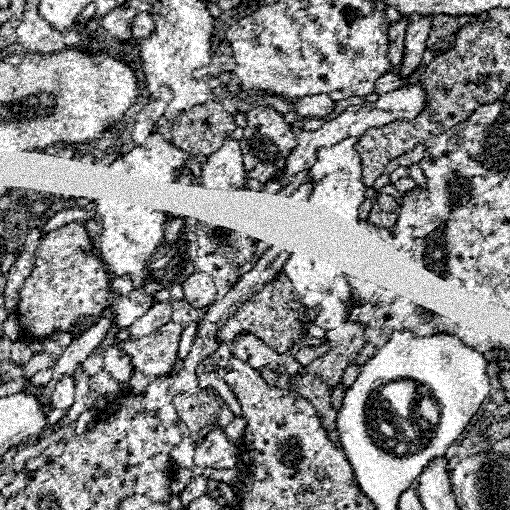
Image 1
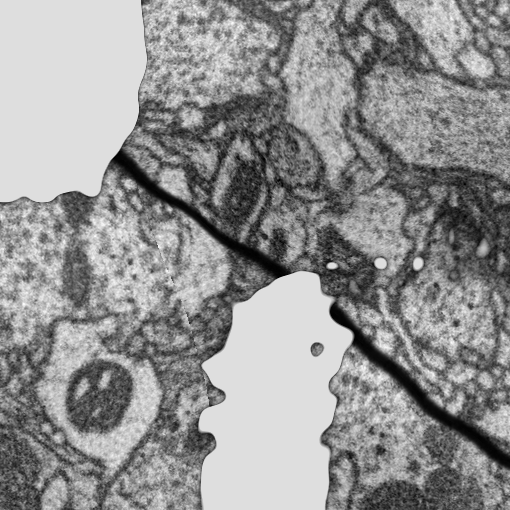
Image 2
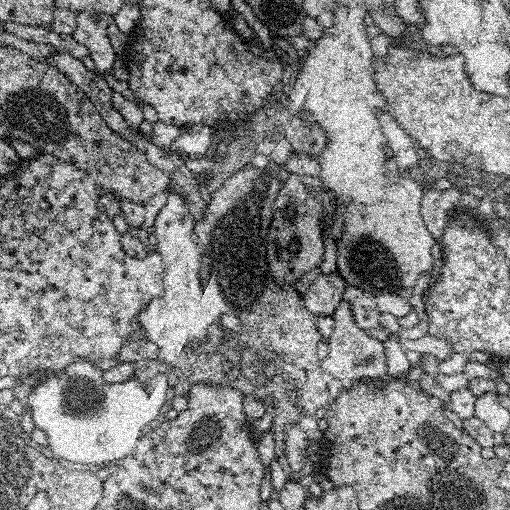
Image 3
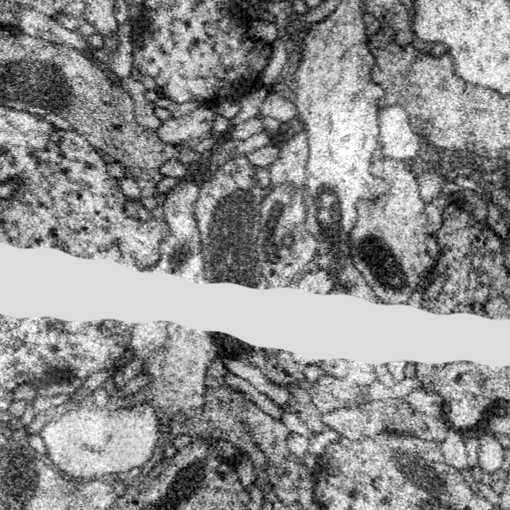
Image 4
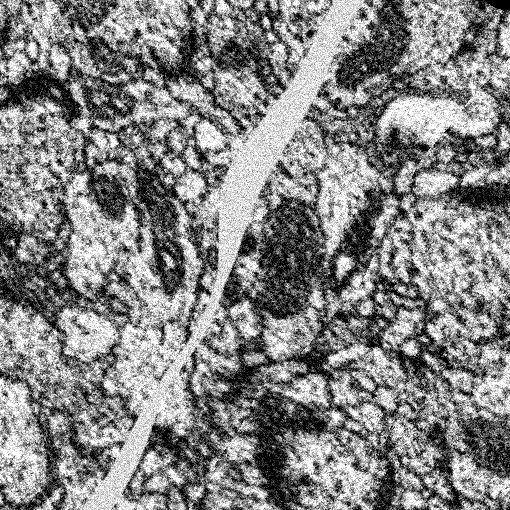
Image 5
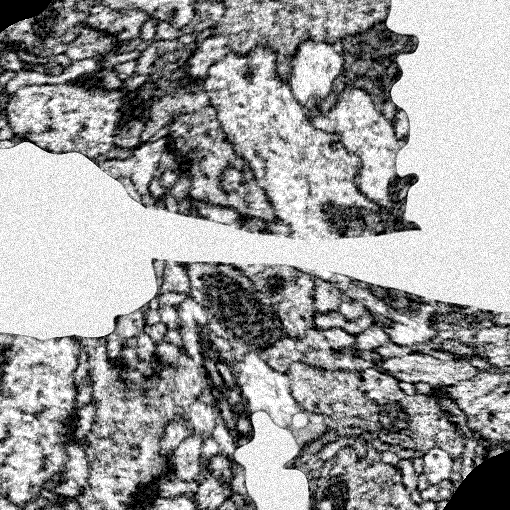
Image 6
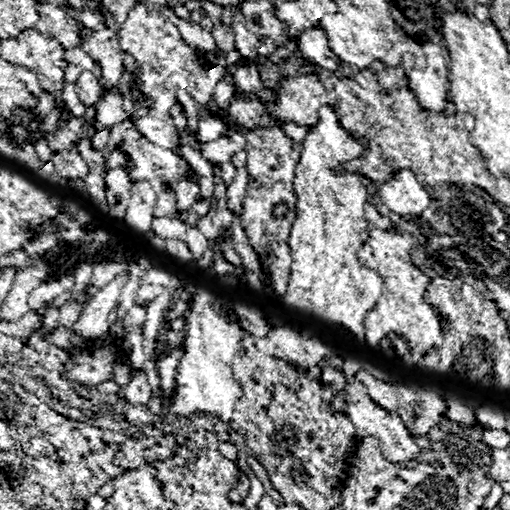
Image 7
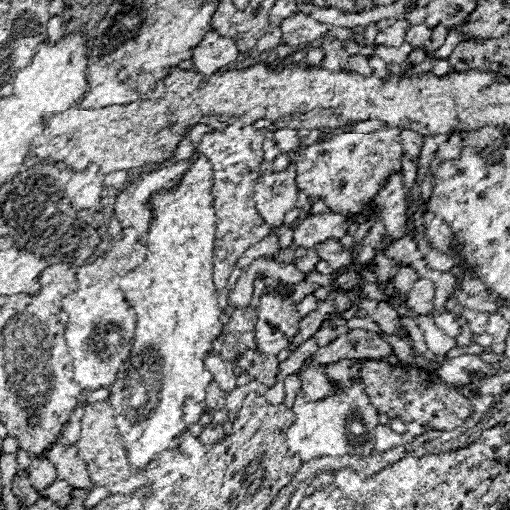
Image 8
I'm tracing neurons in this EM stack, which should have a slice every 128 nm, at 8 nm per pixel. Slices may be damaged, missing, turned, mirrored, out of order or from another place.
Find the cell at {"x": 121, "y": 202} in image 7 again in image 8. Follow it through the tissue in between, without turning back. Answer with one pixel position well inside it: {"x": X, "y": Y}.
{"x": 390, "y": 202}

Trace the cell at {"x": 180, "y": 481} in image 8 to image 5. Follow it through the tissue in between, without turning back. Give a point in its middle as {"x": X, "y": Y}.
{"x": 297, "y": 141}

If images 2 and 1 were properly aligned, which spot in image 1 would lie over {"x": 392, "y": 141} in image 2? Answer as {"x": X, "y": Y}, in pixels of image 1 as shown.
{"x": 120, "y": 115}

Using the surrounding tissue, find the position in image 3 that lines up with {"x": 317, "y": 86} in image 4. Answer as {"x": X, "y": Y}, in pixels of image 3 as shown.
{"x": 323, "y": 89}

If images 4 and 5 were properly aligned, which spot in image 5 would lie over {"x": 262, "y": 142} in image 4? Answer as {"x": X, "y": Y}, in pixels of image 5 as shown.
{"x": 239, "y": 373}

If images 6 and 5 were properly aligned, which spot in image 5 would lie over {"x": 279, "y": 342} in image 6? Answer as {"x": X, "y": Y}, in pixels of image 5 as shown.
{"x": 294, "y": 190}

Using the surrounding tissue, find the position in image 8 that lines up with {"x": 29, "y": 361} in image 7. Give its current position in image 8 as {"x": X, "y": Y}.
{"x": 485, "y": 395}

